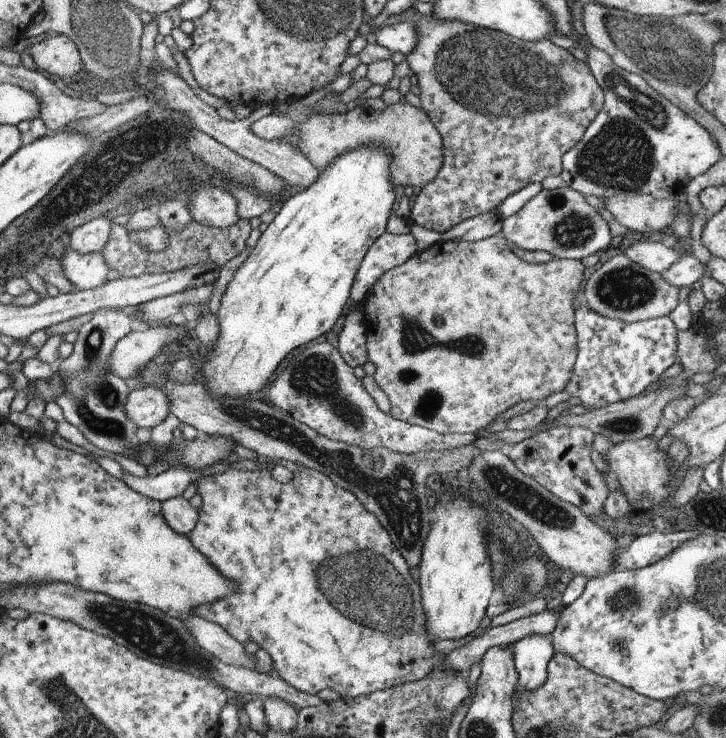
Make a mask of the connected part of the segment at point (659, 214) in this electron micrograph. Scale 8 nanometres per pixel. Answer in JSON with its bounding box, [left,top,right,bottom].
[602,195,677,236]

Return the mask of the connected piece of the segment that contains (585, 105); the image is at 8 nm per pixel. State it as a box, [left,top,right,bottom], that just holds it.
[404,20,603,234]

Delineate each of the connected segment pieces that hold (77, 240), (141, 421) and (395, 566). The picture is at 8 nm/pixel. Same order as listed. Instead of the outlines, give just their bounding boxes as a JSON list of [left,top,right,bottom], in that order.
[[69,216,109,254],[123,386,169,428],[186,466,457,699]]

